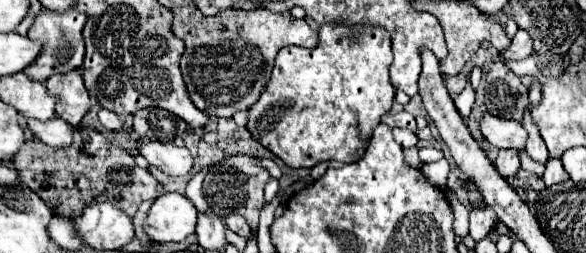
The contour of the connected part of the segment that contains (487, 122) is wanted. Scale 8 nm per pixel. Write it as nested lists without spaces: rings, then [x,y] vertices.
[[[486,114],[480,122],[482,136],[496,148],[514,148],[514,150],[524,150],[528,132],[520,122],[514,120],[502,120],[496,116]]]

